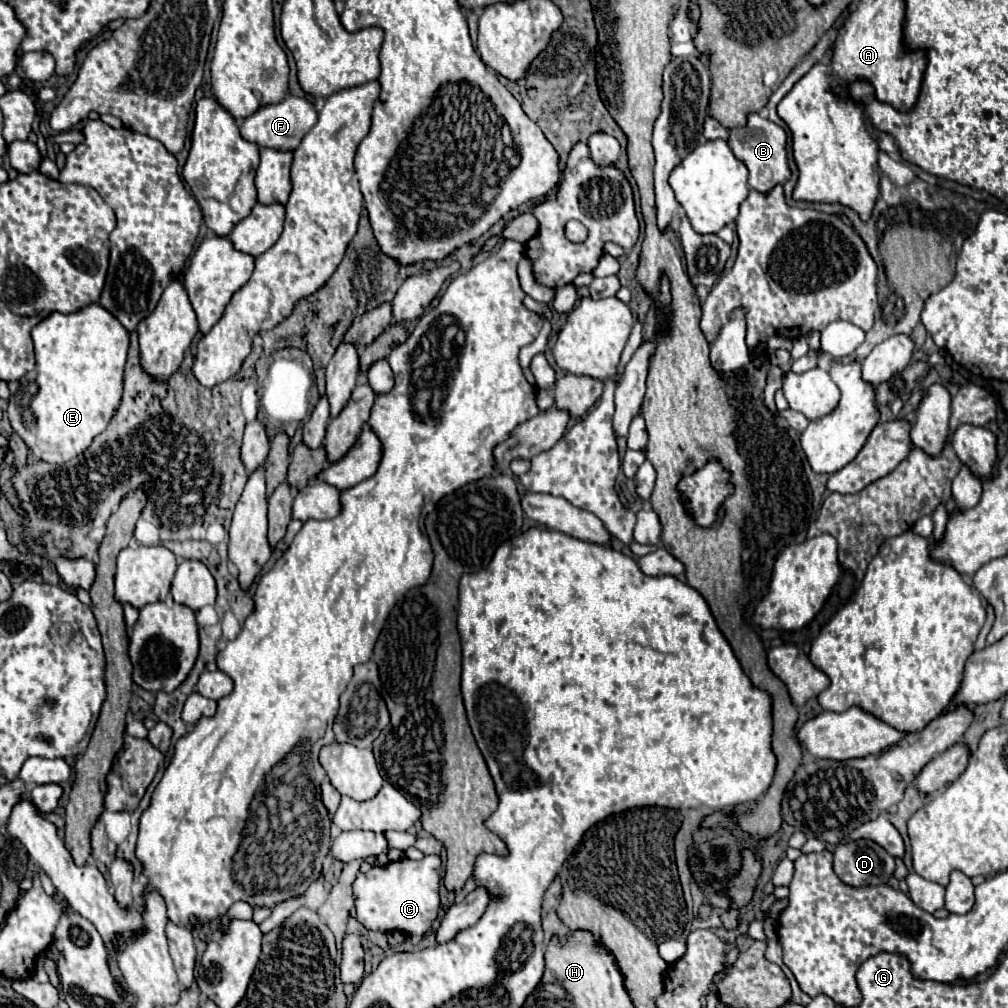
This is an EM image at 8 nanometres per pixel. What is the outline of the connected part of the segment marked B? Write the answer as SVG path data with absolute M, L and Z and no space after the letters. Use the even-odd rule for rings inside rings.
M757 117L755 127L739 127L729 131L729 145L737 159L741 159L749 169L749 185L759 193L767 193L775 183L785 183L789 179L787 167L787 135L785 131L769 119Z

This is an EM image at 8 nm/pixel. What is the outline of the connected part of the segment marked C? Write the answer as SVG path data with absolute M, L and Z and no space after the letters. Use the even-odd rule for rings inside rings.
M427 855L421 861L411 861L411 859L401 859L395 863L387 863L387 865L379 865L379 867L371 867L367 873L359 873L351 885L353 891L353 901L355 901L355 919L369 931L403 931L407 935L415 935L415 937L423 937L433 921L439 915L439 883L441 883L441 859L439 855Z

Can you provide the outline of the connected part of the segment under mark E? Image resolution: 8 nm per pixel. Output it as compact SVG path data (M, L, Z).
M91 303L91 305L85 305L83 309L75 311L75 313L59 313L59 311L53 311L49 317L45 317L41 323L37 323L31 331L31 337L33 337L33 343L35 343L35 371L29 371L27 375L23 375L21 379L17 381L9 381L9 389L11 389L11 399L9 399L9 419L11 419L11 425L13 429L23 437L23 441L29 445L31 453L41 459L41 461L47 461L47 463L65 463L67 459L73 459L75 455L79 455L79 451L85 451L89 447L89 443L93 441L95 435L99 435L101 431L107 429L115 409L119 407L121 403L121 395L123 395L123 367L125 367L125 361L127 361L127 349L129 349L129 331L117 321L115 315L111 315L105 307L101 307L99 303Z

